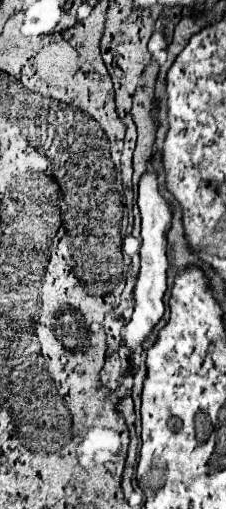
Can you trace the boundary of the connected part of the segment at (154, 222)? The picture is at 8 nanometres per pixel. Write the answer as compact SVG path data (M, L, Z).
M145 173L141 177L139 183L139 197L137 197L137 205L141 211L141 271L137 277L137 285L133 291L135 297L135 311L131 321L125 325L125 333L121 337L121 345L127 349L127 359L123 361L123 375L129 375L131 371L135 371L133 365L133 355L143 347L145 339L151 335L153 327L161 321L163 313L165 313L165 305L163 305L163 295L167 291L167 255L165 255L165 247L167 247L167 231L171 227L171 211L167 201L161 197L159 193L159 185L157 185L157 177L155 173Z

